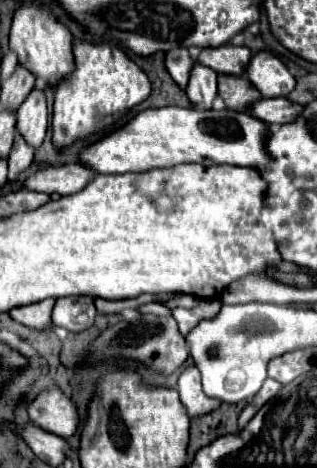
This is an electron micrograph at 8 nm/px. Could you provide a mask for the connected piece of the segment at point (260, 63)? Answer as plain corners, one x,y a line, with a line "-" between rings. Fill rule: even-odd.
258,52
252,56
246,78
264,98
286,98
296,86
296,80
288,68
270,52

